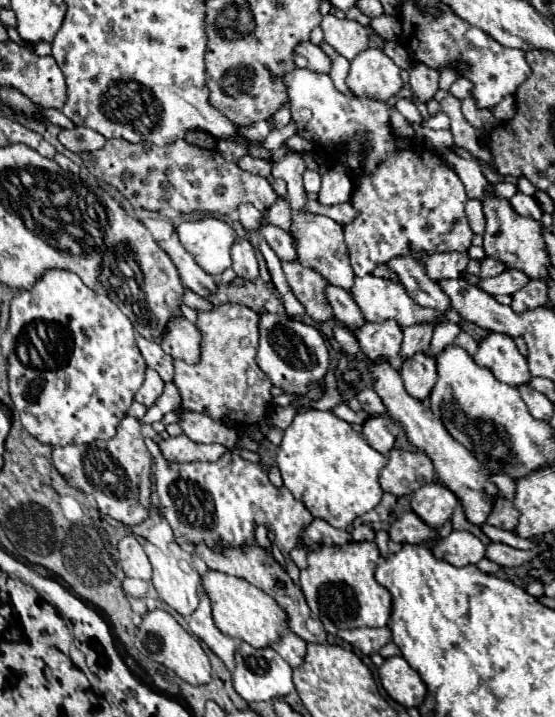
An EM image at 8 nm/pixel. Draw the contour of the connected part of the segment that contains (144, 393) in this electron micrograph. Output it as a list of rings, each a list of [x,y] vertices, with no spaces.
[[[147,368],[147,374],[145,374],[145,382],[143,386],[139,388],[139,392],[135,394],[135,400],[139,404],[145,404],[147,408],[155,404],[155,400],[163,394],[163,386],[165,382],[161,380],[161,376],[153,370],[153,368]]]

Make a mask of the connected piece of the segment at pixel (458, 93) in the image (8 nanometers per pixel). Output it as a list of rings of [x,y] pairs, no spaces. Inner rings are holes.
[[[457,78],[457,80],[453,82],[453,86],[449,88],[449,92],[451,92],[455,98],[459,98],[459,100],[469,98],[471,92],[473,92],[473,82],[469,82],[467,78]]]

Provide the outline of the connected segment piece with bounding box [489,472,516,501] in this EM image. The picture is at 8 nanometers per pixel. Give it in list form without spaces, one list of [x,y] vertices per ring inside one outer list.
[[[489,474],[489,480],[495,483],[504,497],[512,501],[516,493],[516,483],[506,474]]]

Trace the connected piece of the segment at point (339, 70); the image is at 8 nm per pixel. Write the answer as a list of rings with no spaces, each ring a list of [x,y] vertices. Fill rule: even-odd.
[[[321,42],[321,48],[333,58],[333,66],[331,66],[329,76],[331,76],[333,84],[335,84],[335,88],[337,88],[341,94],[351,96],[351,90],[349,90],[347,84],[345,84],[345,76],[347,76],[347,70],[349,70],[349,62],[347,62],[345,58],[341,58],[341,56],[339,56],[331,46],[327,46],[325,42]]]

